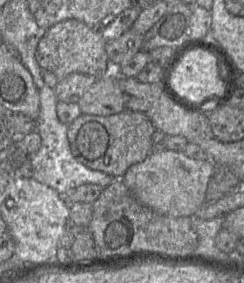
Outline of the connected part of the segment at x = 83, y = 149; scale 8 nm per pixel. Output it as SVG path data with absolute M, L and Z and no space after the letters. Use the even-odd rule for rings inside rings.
M124 109L110 116L80 114L68 125L67 138L71 153L78 162L121 179L130 166L143 161L152 152L155 130L145 113Z

